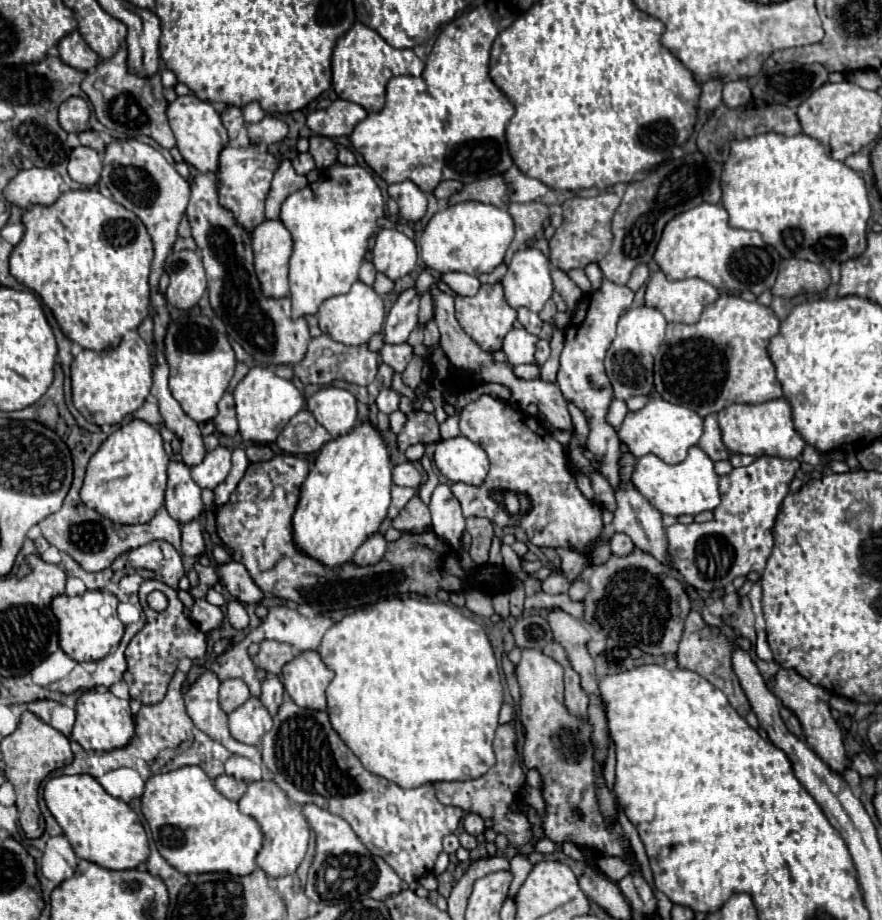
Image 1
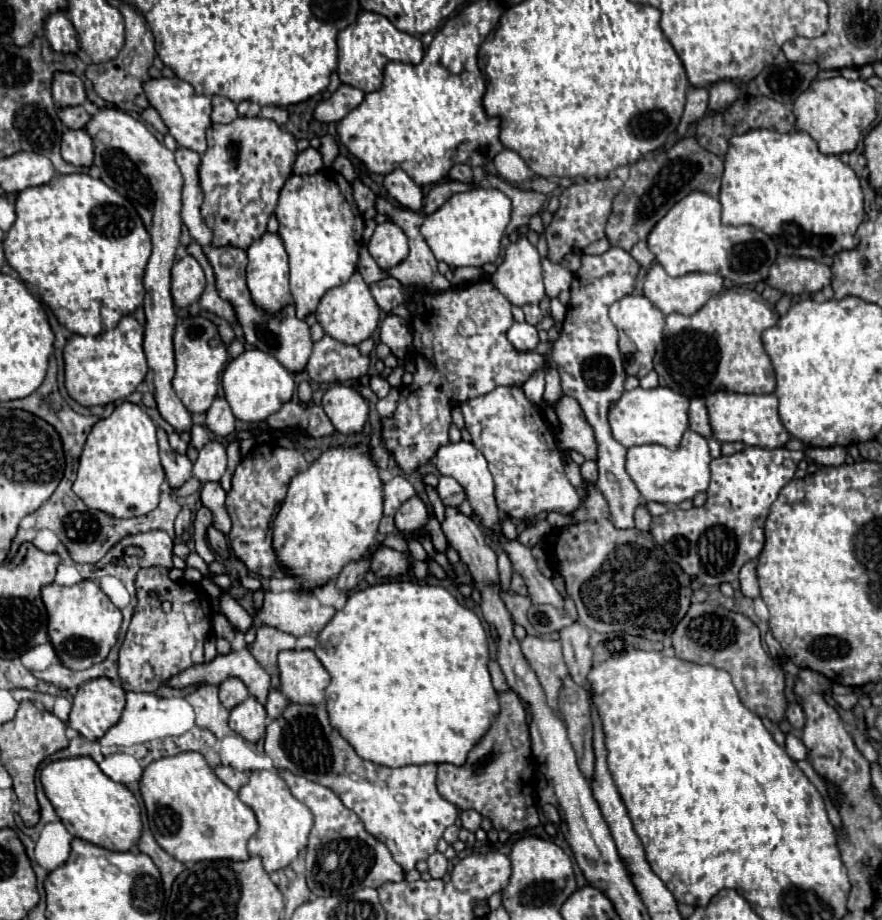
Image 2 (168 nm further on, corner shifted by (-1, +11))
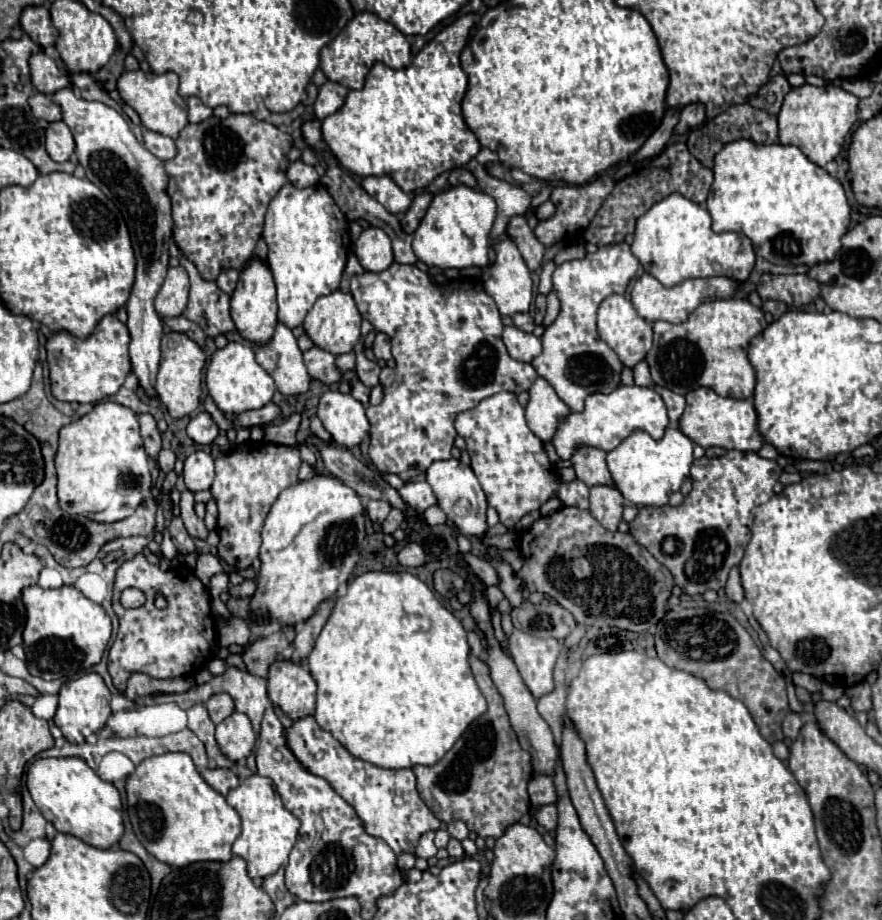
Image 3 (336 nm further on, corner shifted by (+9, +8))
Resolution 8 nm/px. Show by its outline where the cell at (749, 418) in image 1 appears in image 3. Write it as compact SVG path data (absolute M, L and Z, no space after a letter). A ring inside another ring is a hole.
M697 388L691 390L687 396L687 406L681 416L681 424L677 428L685 432L695 444L709 448L709 446L721 446L727 450L741 450L741 452L759 452L763 446L763 438L757 432L757 414L751 400L735 400L735 398L723 398L715 394L711 388Z

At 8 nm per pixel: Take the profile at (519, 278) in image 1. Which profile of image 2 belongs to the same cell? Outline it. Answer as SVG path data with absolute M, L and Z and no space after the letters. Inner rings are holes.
M519 237L505 249L505 259L497 267L497 273L491 275L491 281L513 305L539 305L545 291L537 247Z

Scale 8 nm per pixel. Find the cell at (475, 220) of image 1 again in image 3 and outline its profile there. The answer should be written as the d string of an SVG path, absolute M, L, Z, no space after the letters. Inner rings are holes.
M465 184L453 186L433 196L419 228L413 234L413 252L427 266L437 268L467 268L487 266L489 262L489 232L495 220L495 200Z

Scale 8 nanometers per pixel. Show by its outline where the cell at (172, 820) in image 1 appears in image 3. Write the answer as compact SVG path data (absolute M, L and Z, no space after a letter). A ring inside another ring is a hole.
M167 752L143 760L127 778L127 814L137 840L159 862L185 866L199 860L231 860L231 844L241 834L241 818L225 798L197 772L185 752Z

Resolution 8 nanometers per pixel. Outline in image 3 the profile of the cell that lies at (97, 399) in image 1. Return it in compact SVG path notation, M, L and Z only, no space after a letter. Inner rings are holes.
M113 314L103 316L95 332L87 340L79 340L69 332L55 332L53 336L49 336L45 344L51 394L57 400L79 402L79 404L85 404L85 402L97 404L103 398L115 394L123 386L127 374L131 372L127 346L129 346L129 330Z

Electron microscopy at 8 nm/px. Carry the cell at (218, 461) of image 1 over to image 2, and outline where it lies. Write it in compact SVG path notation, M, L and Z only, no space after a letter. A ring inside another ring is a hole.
M209 441L201 451L193 465L193 475L201 481L219 481L227 467L227 449L219 441Z

